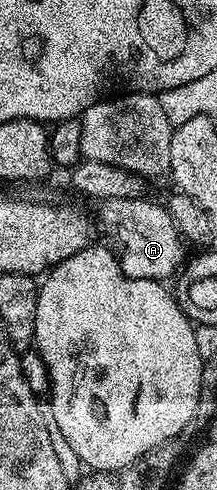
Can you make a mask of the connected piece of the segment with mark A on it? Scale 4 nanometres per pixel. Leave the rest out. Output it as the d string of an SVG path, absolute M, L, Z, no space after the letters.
M105 197L99 202L100 210L94 213L94 221L99 232L104 233L103 240L120 258L120 270L128 277L163 282L164 277L171 278L183 266L186 260L185 242L180 236L178 227L174 227L174 219L170 219L167 208L156 201L147 201L144 197Z

